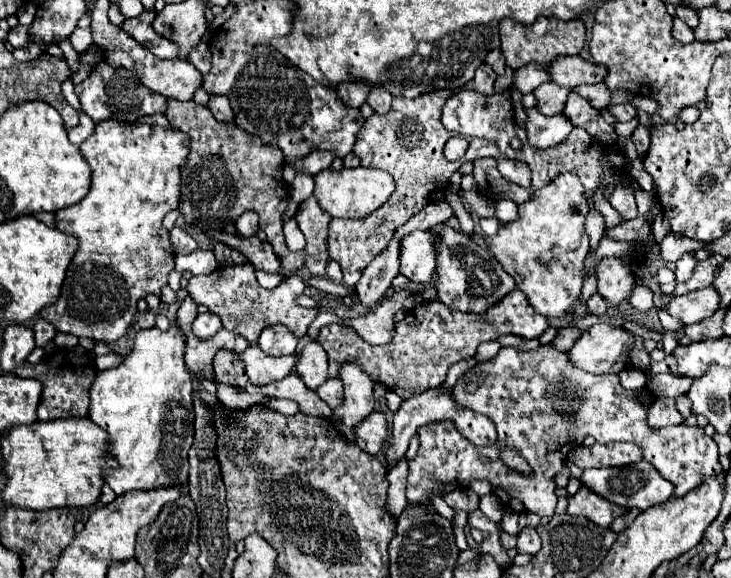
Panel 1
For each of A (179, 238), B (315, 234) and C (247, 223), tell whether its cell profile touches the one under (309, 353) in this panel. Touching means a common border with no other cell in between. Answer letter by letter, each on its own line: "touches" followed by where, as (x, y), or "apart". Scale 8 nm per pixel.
A: apart
B: apart
C: apart

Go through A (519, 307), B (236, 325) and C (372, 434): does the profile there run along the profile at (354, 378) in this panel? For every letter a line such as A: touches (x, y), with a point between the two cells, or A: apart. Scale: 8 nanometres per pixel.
A: touches (360, 366)
B: apart
C: touches (363, 418)

